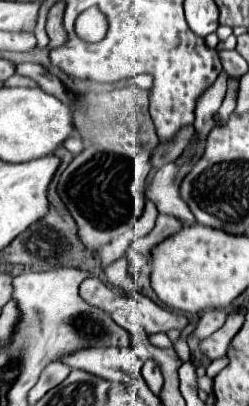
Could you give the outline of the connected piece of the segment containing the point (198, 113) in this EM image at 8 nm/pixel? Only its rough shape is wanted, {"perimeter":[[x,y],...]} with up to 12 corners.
{"perimeter":[[227,72],[197,98],[195,130],[201,140],[193,162],[203,154],[211,130],[213,114],[219,110]]}

